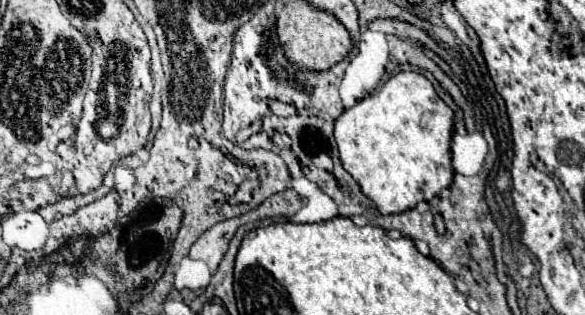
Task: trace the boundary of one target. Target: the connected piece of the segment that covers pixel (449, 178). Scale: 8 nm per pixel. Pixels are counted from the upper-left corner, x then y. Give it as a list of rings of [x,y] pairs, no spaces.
[[[399,72],[335,120],[335,140],[343,168],[359,182],[363,194],[377,204],[377,210],[387,216],[411,210],[421,200],[431,200],[451,186],[455,174],[451,166],[453,124],[453,110],[437,96],[435,86],[423,74]]]

